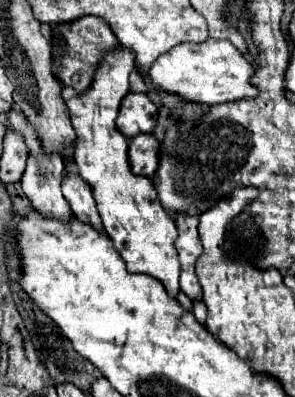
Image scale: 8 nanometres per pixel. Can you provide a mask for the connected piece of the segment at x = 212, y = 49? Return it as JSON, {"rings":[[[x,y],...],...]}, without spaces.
{"rings":[[[208,38],[200,44],[180,44],[162,54],[150,68],[148,76],[160,90],[180,94],[188,102],[200,102],[206,106],[236,102],[244,98],[258,98],[260,90],[252,86],[252,74],[256,68],[244,58],[244,54],[228,40]]]}

